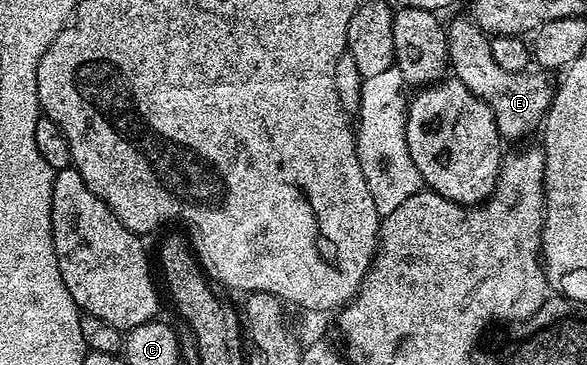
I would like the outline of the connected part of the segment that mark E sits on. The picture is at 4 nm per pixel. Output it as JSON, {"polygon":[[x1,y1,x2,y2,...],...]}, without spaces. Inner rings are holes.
{"polygon":[[470,17,455,19,452,23,448,22,446,28,447,57,454,78,458,79,461,85,465,85,465,89,472,91,481,101,485,101,485,105,489,105,499,134,503,136,504,140,523,139,526,135,533,134,534,131,536,134,540,130,543,120,547,118,548,109,551,108,553,83,546,79,545,76,547,75,543,73,537,73,541,75,531,75,532,73,527,71,509,73,509,69,501,69,501,65,497,65,497,61,493,61,491,39,477,26,475,20]]}

